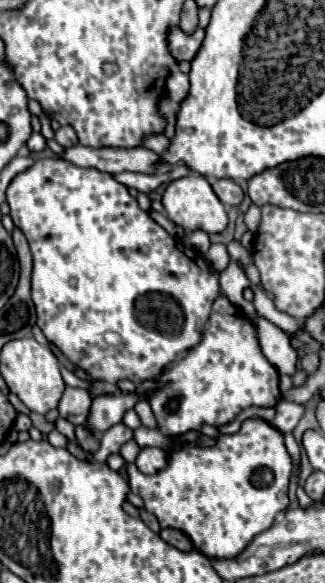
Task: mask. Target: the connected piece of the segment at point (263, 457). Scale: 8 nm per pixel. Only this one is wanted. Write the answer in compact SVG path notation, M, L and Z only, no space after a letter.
M249 418L241 424L239 432L235 434L223 434L215 440L213 446L199 446L197 440L203 434L197 430L189 430L181 436L177 436L179 446L169 452L167 466L153 474L145 476L139 472L134 463L127 464L127 476L129 476L129 488L133 494L141 496L145 502L145 510L157 516L161 528L175 528L187 534L193 542L193 546L207 558L235 558L239 556L249 542L271 528L275 514L285 510L289 504L287 488L289 478L293 472L291 456L285 448L283 434L265 422L263 418Z

